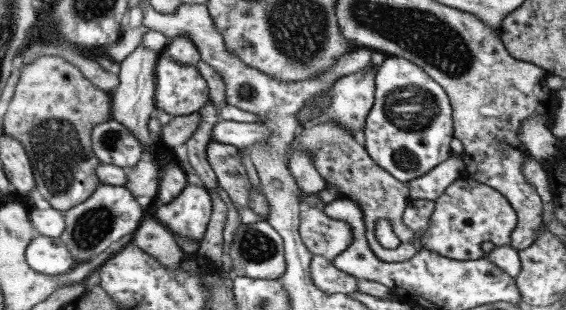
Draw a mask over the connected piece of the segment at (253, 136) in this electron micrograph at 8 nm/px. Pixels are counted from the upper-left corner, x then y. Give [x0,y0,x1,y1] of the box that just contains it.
[210,120,271,149]

